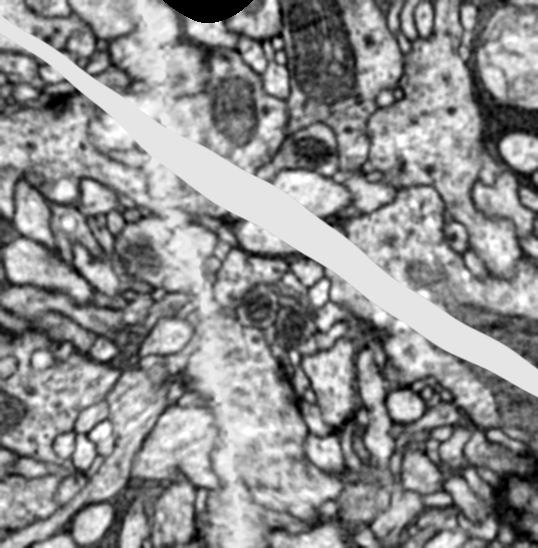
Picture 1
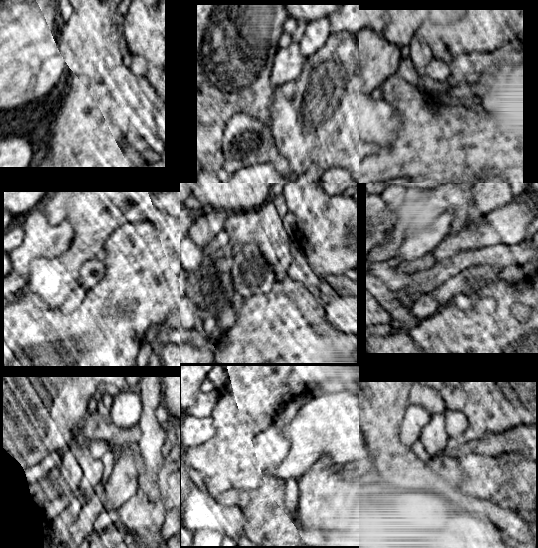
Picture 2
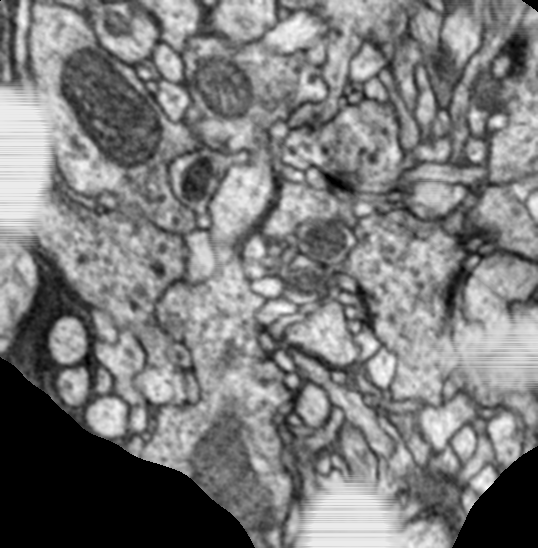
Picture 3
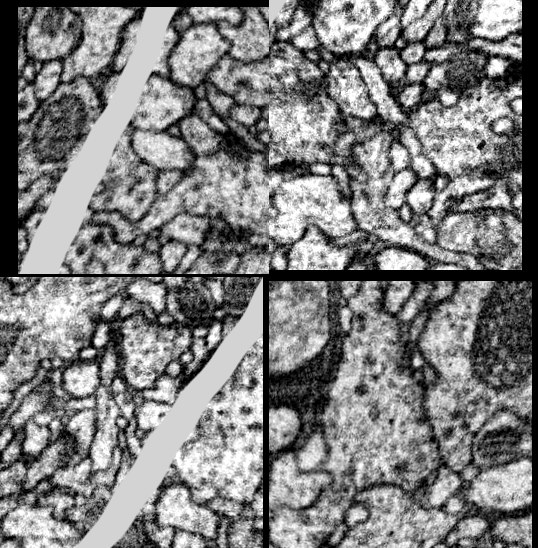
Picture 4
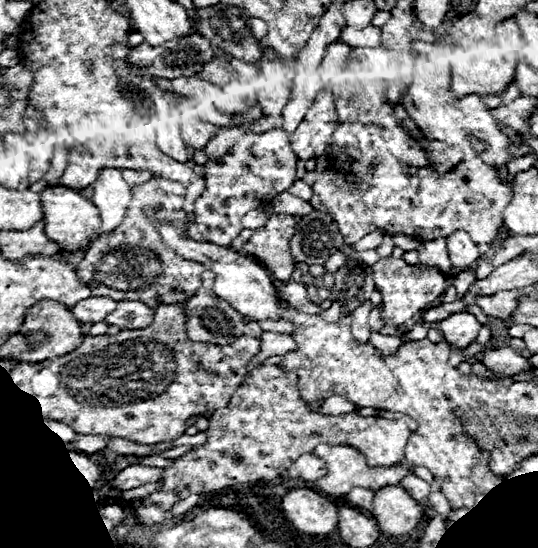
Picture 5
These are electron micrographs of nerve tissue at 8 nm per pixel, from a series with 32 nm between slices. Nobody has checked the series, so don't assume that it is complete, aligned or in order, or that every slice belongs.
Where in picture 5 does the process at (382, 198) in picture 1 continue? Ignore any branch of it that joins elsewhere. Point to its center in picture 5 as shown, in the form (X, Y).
(279, 343)

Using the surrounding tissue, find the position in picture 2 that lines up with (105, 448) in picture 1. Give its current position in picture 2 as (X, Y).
(410, 435)

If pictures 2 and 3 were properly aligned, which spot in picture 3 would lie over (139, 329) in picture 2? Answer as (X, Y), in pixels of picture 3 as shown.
(256, 352)

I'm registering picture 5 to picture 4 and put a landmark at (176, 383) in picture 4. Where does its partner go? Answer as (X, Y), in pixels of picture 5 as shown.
(423, 246)

